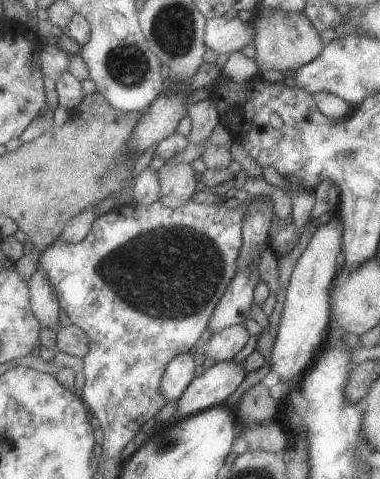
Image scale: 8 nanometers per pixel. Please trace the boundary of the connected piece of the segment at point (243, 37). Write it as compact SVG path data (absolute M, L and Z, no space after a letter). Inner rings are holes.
M224 17L208 19L205 44L222 60L228 54L240 51L243 46L253 44L256 37L256 27L252 21L242 22L239 18Z

